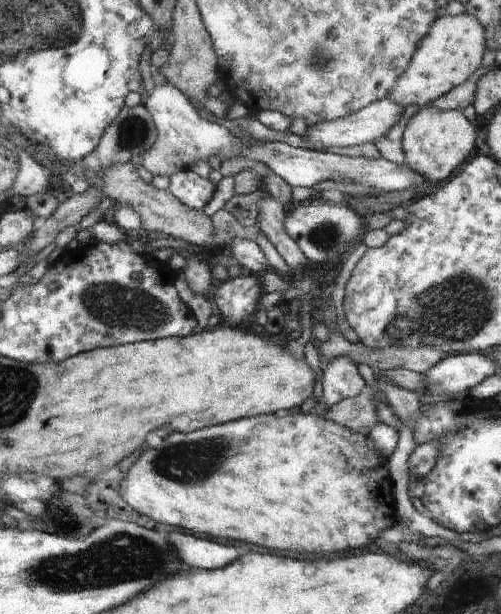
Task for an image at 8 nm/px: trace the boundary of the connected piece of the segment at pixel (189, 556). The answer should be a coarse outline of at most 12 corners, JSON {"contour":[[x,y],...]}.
{"contour":[[169,533],[186,568],[215,570],[239,558],[235,546]]}

